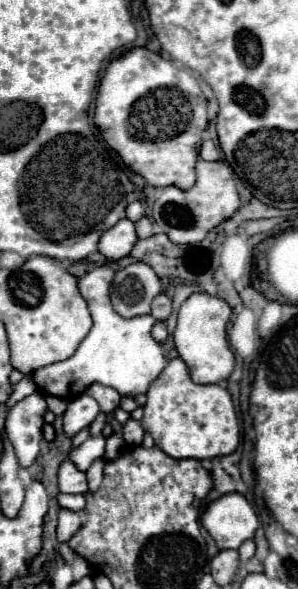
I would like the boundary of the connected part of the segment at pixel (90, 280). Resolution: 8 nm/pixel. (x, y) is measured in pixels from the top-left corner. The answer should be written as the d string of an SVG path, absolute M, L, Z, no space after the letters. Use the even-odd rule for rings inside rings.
M107 265L95 267L93 271L89 271L87 275L79 279L81 295L85 297L89 305L95 325L89 331L89 335L81 341L75 355L71 355L65 361L41 367L41 371L33 373L33 379L41 393L57 395L57 397L71 401L77 395L81 395L89 383L95 381L95 383L113 387L121 395L136 396L147 391L147 387L159 377L159 373L167 365L161 345L151 337L151 327L155 319L151 315L121 319L113 311L111 301L109 301L111 279L113 279L113 271ZM131 389L133 391L127 391Z

